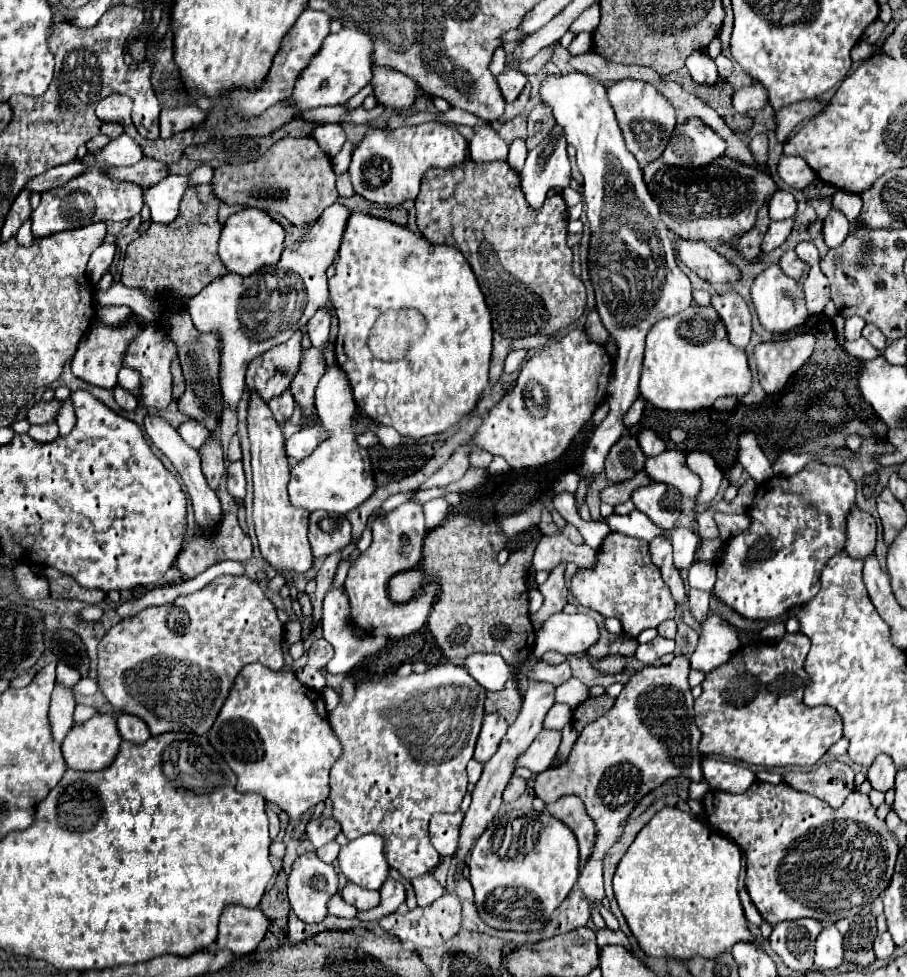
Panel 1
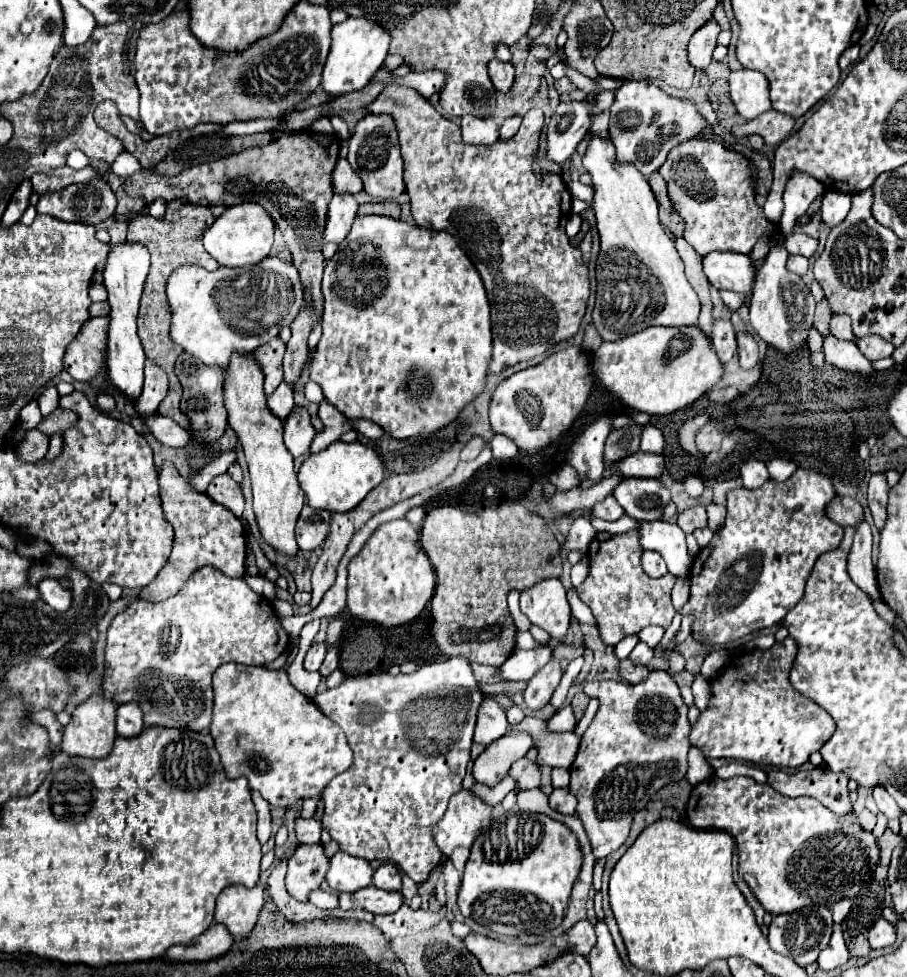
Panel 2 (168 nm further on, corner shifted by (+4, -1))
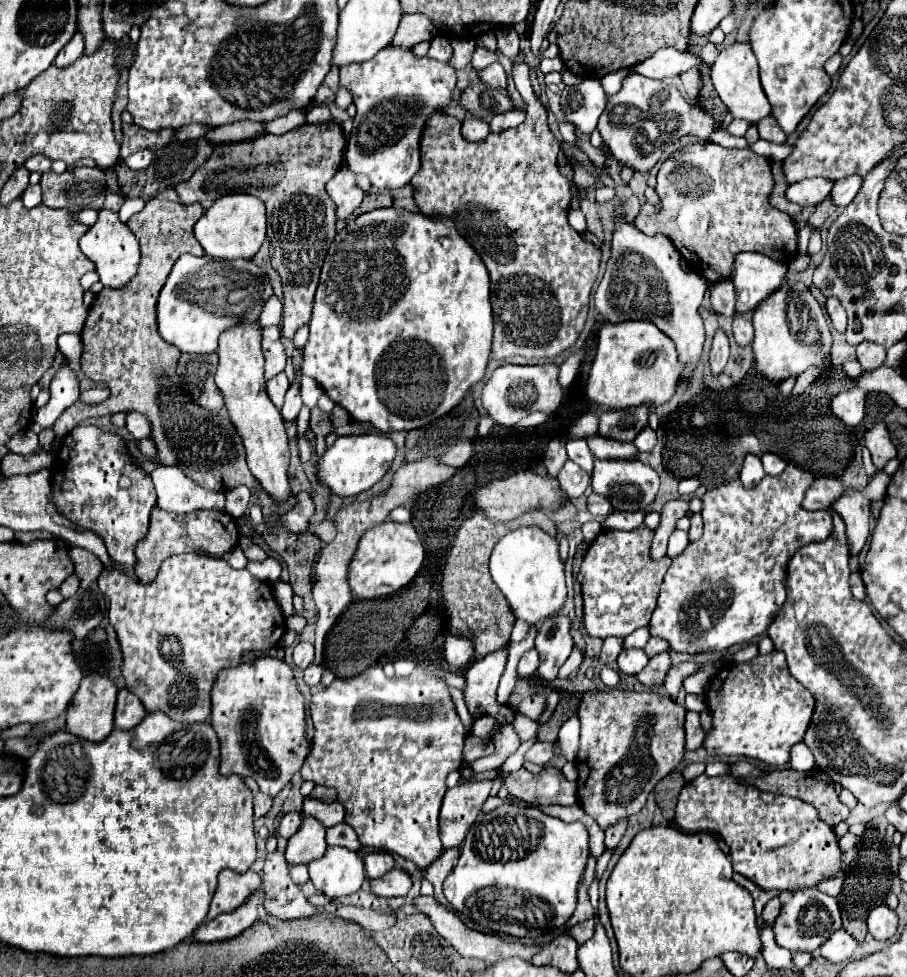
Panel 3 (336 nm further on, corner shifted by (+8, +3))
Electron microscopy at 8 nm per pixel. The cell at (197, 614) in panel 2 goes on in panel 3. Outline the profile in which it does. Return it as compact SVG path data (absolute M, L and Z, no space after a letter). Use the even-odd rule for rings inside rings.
M198 553L174 555L162 563L156 583L150 585L142 585L112 567L110 571L102 571L98 585L110 599L108 615L122 651L126 689L142 701L146 713L162 711L182 723L198 723L210 717L210 689L220 669L240 665L246 651L268 651L276 647L286 633L286 617L272 595L270 583L254 579L246 569L236 571L222 559Z

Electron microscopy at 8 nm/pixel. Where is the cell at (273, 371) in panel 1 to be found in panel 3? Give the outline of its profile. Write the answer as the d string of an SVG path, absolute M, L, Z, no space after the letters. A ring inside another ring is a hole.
M266 327L262 329L262 351L266 359L266 371L264 377L272 379L278 373L284 371L286 365L286 353L280 341L280 329L278 327Z

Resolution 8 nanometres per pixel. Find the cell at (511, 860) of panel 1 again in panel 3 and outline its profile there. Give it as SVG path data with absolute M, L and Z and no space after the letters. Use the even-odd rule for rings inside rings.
M502 805L480 815L470 827L458 865L444 881L444 895L454 911L466 915L478 925L514 937L540 937L548 931L564 927L576 907L576 889L590 857L588 831L582 823L564 823L548 817L538 809Z

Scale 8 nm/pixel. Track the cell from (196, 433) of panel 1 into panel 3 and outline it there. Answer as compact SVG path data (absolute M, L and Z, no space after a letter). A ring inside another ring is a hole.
M138 411L128 413L126 417L126 429L136 437L136 439L150 439L152 437L152 423L146 415L140 415Z

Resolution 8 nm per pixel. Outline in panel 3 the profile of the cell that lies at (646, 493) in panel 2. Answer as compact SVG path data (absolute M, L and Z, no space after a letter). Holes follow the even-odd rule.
M596 459L596 467L592 473L592 489L600 495L604 495L614 509L618 511L638 511L638 509L646 509L656 493L658 493L658 473L644 465L642 461L600 461Z

